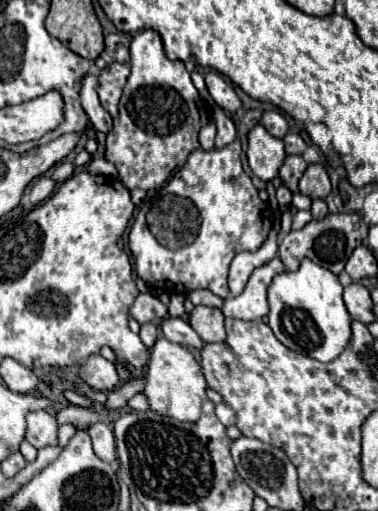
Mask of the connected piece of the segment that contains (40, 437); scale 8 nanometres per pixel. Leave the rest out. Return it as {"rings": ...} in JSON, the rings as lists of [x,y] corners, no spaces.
{"rings":[[[30,411],[26,415],[26,441],[36,449],[56,443],[56,419],[48,411]]]}

